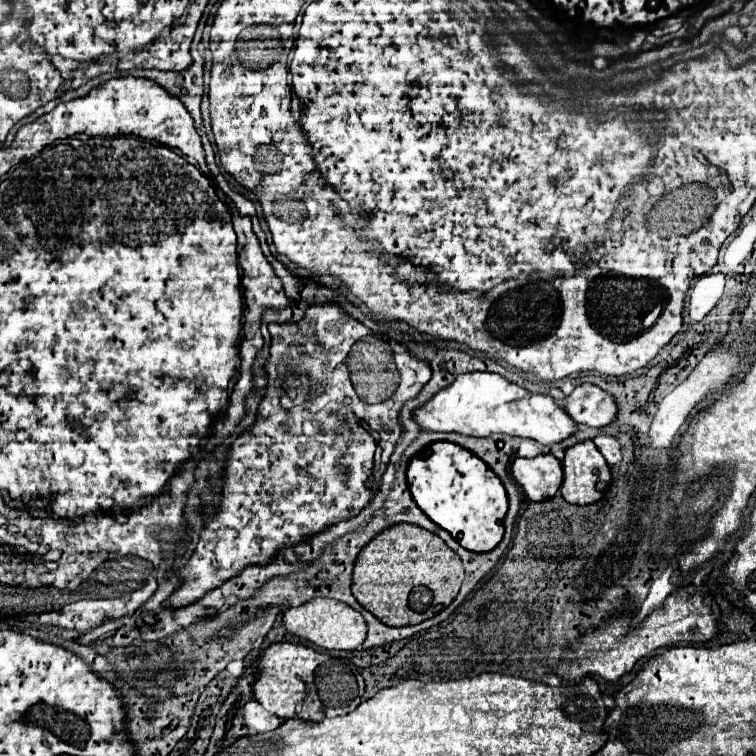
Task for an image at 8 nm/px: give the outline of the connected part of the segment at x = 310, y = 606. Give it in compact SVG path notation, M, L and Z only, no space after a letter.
M311 599L309 603L301 607L291 607L283 613L283 625L287 627L289 633L303 637L311 643L315 643L321 649L329 651L353 651L363 645L365 635L367 635L367 625L365 619L359 611L349 607L347 603L335 601L335 599Z

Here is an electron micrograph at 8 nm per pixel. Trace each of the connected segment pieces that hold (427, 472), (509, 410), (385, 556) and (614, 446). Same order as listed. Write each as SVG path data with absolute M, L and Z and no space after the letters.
M447 441L433 443L411 459L407 481L419 509L467 551L487 553L501 543L503 519L509 507L507 491L501 479L471 451Z
M465 373L449 387L441 389L431 401L415 411L415 419L429 431L453 431L469 437L489 437L493 433L507 433L513 437L527 437L543 445L565 441L577 433L577 425L549 395L535 395L517 383L507 381L497 373Z
M393 525L381 531L357 557L353 595L381 623L391 627L417 625L443 611L459 593L463 563L437 535L417 525Z
M599 435L599 437L593 439L593 443L597 445L597 449L607 459L609 465L619 465L621 463L621 445L619 445L617 439L613 439L609 435Z

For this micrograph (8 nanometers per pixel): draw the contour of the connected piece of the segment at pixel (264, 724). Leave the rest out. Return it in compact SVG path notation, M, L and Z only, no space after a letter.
M249 701L243 707L243 719L245 725L249 727L249 733L265 733L265 731L275 731L283 721L277 715L269 715L257 701Z

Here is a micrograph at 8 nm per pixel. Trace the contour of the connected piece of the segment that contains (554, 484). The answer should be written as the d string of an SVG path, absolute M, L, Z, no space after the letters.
M537 455L533 459L515 459L511 473L531 501L551 499L561 487L561 461L553 455Z

